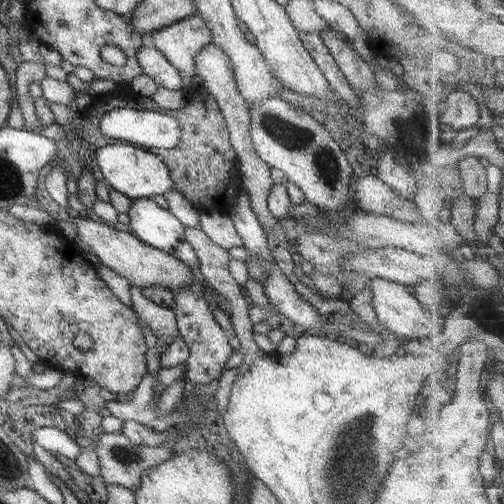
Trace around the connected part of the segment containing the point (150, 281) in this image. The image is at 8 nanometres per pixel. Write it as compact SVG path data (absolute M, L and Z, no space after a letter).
M84 215L82 220L78 219L76 224L69 228L81 236L82 242L86 246L90 246L90 250L104 266L108 266L110 270L114 270L120 276L127 278L130 285L136 285L140 288L156 285L174 292L179 287L197 289L194 285L194 272L186 264L182 264L178 258L174 258L166 252L160 252L160 250L148 246L133 233L117 230L114 226L105 223L93 222L84 218Z

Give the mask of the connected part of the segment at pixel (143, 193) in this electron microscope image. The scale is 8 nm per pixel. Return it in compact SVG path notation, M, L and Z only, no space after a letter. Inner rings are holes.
M130 143L110 144L95 150L98 168L100 168L110 188L121 192L131 199L160 196L175 190L170 170L156 151L135 146Z

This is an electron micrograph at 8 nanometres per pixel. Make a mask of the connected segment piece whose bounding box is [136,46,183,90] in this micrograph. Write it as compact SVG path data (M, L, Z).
M142 46L138 50L136 57L138 57L143 74L152 78L159 86L172 90L180 90L182 88L182 75L156 47L148 48Z

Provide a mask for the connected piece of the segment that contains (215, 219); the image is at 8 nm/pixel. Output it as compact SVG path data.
M200 211L200 229L206 233L206 236L210 237L212 242L218 244L218 246L226 249L230 248L242 248L242 237L238 235L234 222L231 220L228 214L213 215L211 213L204 213Z

